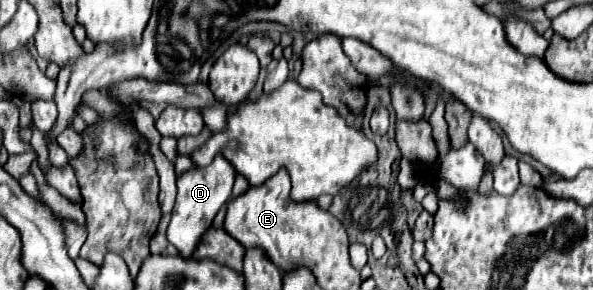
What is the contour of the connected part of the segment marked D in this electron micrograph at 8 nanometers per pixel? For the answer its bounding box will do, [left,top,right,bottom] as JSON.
[167,156,235,258]

